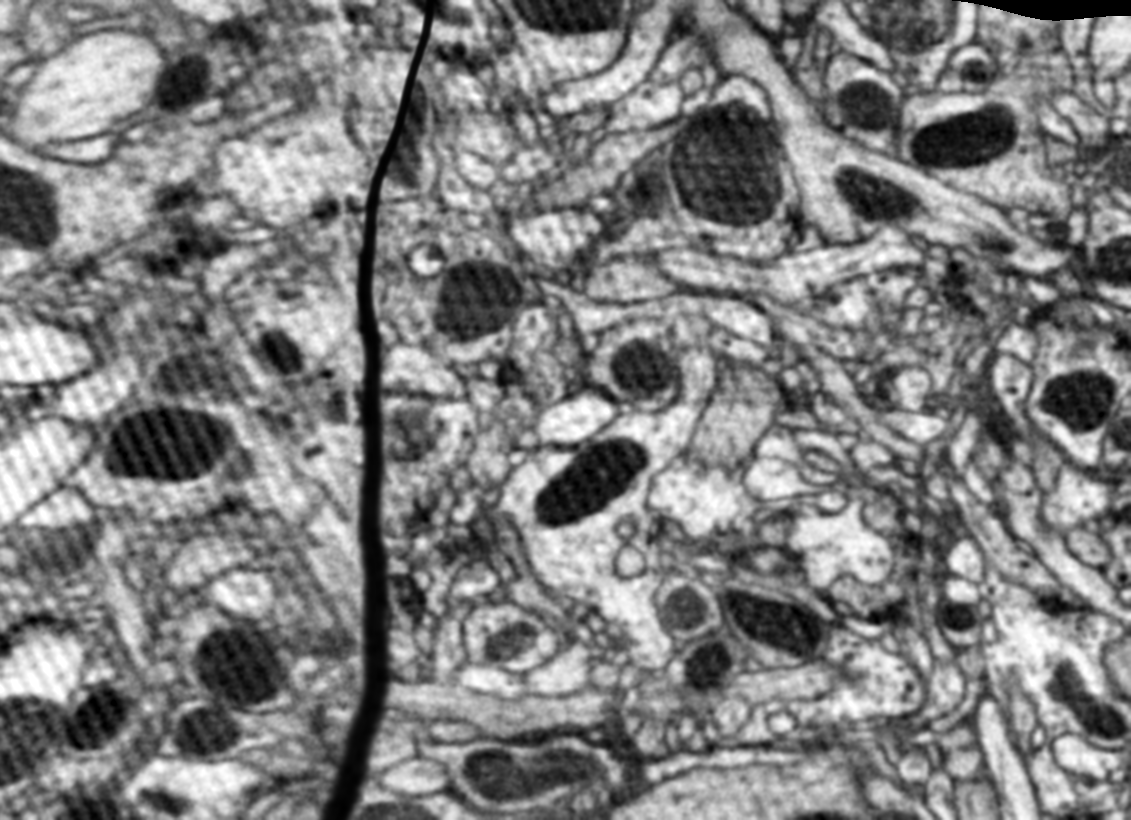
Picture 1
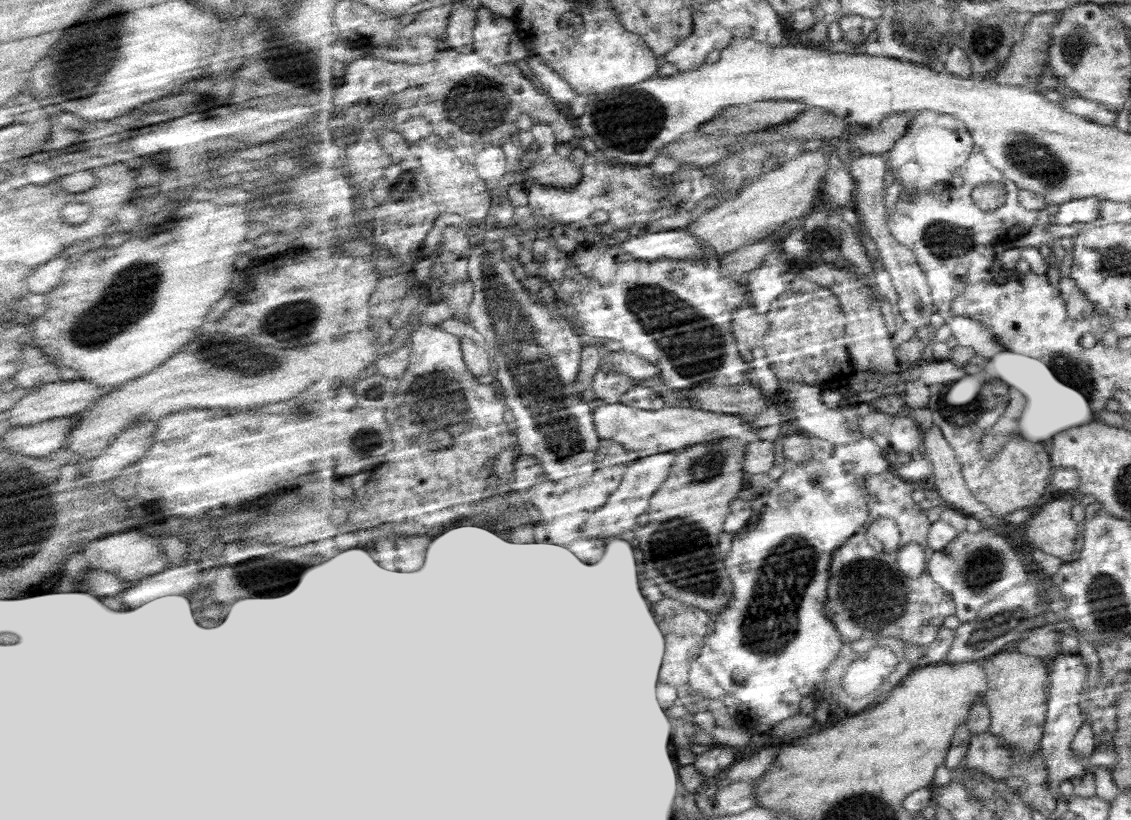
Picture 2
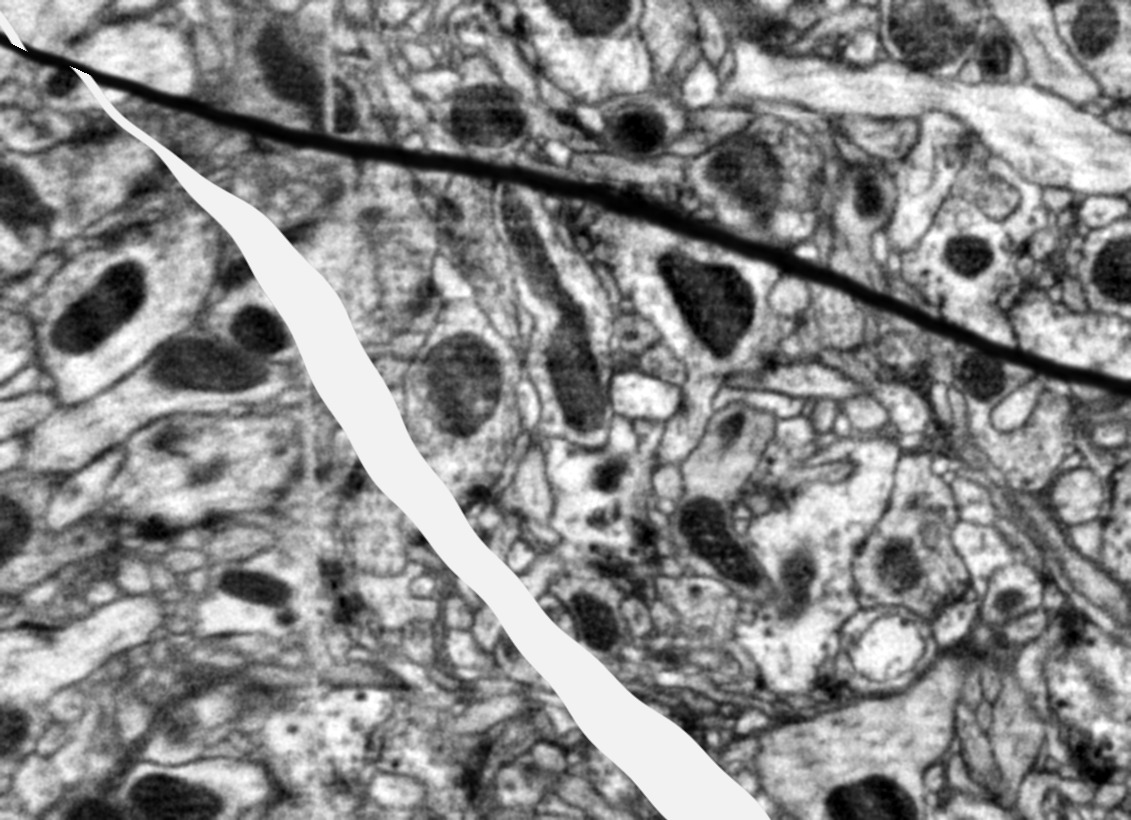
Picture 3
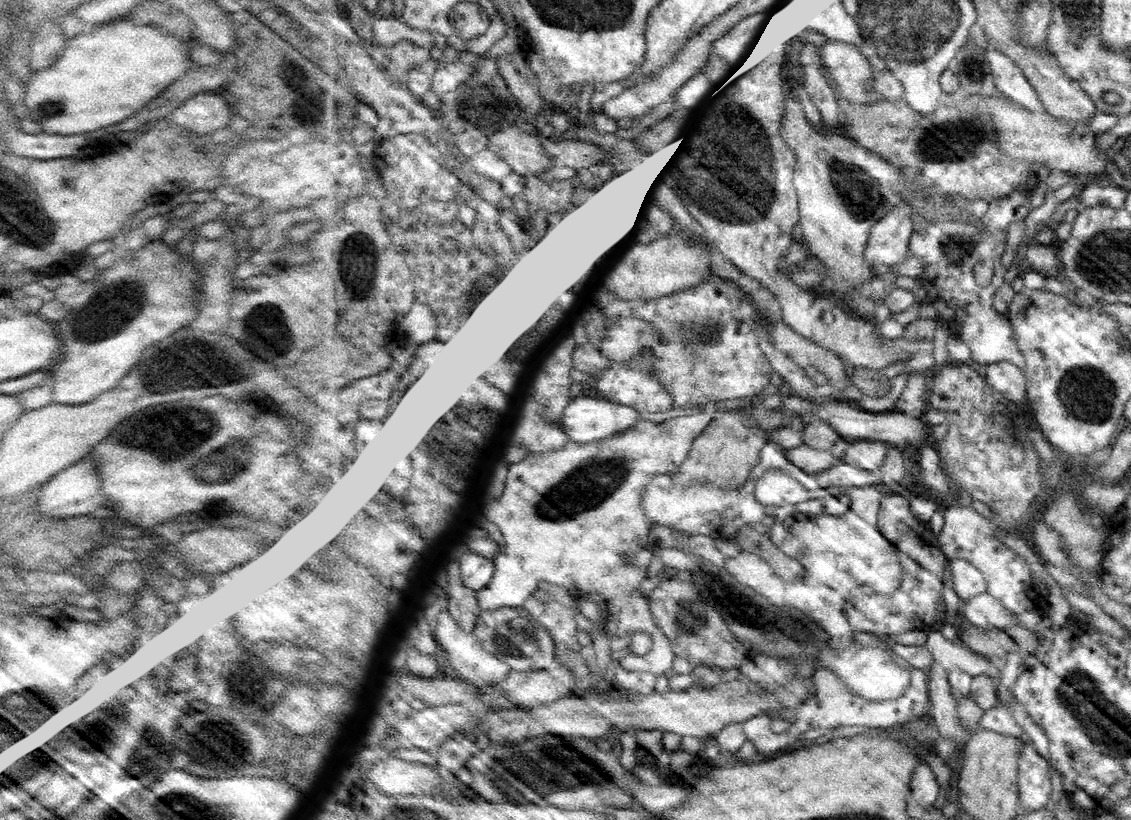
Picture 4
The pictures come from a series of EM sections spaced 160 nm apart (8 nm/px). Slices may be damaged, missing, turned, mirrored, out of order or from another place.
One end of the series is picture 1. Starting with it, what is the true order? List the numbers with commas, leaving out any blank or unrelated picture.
1, 4, 3, 2

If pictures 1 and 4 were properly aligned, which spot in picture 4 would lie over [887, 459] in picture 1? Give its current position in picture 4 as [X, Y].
[896, 467]

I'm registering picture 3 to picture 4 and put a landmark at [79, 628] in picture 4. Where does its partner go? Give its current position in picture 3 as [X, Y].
[64, 638]

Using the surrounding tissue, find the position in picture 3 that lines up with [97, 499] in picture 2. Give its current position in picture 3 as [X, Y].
[85, 507]

